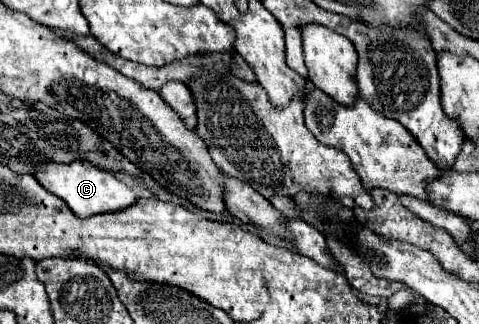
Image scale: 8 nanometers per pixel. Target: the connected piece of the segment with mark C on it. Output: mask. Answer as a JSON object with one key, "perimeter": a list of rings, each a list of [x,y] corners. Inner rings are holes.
{"perimeter":[[[49,161],[49,163],[45,163],[45,167],[37,167],[37,171],[33,175],[47,191],[61,197],[77,217],[119,211],[119,209],[125,209],[137,201],[137,197],[133,195],[133,191],[125,183],[117,181],[111,173],[105,173],[103,169],[93,167],[91,163],[81,163],[81,161],[53,163],[53,161]]]}

